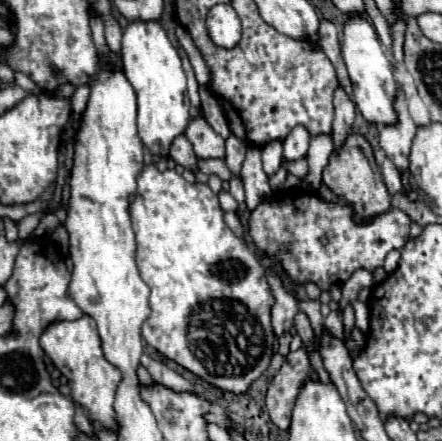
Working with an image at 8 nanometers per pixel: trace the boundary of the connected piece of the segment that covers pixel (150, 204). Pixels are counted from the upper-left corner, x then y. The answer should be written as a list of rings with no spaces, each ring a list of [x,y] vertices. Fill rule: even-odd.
[[[154,164],[144,166],[138,176],[136,200],[130,204],[132,226],[138,242],[136,264],[140,278],[150,286],[150,316],[142,324],[148,346],[166,358],[194,372],[202,380],[226,392],[244,394],[270,366],[274,332],[270,308],[274,296],[268,286],[266,270],[246,248],[246,244],[224,224],[218,196],[208,184],[188,184],[176,170],[160,172]]]

